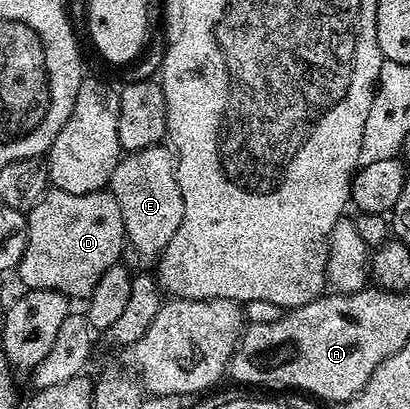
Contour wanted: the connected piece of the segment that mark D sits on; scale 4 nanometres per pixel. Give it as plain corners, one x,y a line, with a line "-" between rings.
52,187
34,208
28,210
26,216
26,255
22,255
18,270
25,290
45,289
58,291
69,299
86,299
105,271
124,256
126,238
122,207
118,207
111,192
74,195

